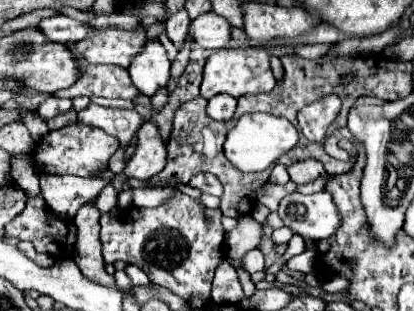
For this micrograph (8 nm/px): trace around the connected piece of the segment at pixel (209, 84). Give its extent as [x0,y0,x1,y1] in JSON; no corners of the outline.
[201,45,329,99]

